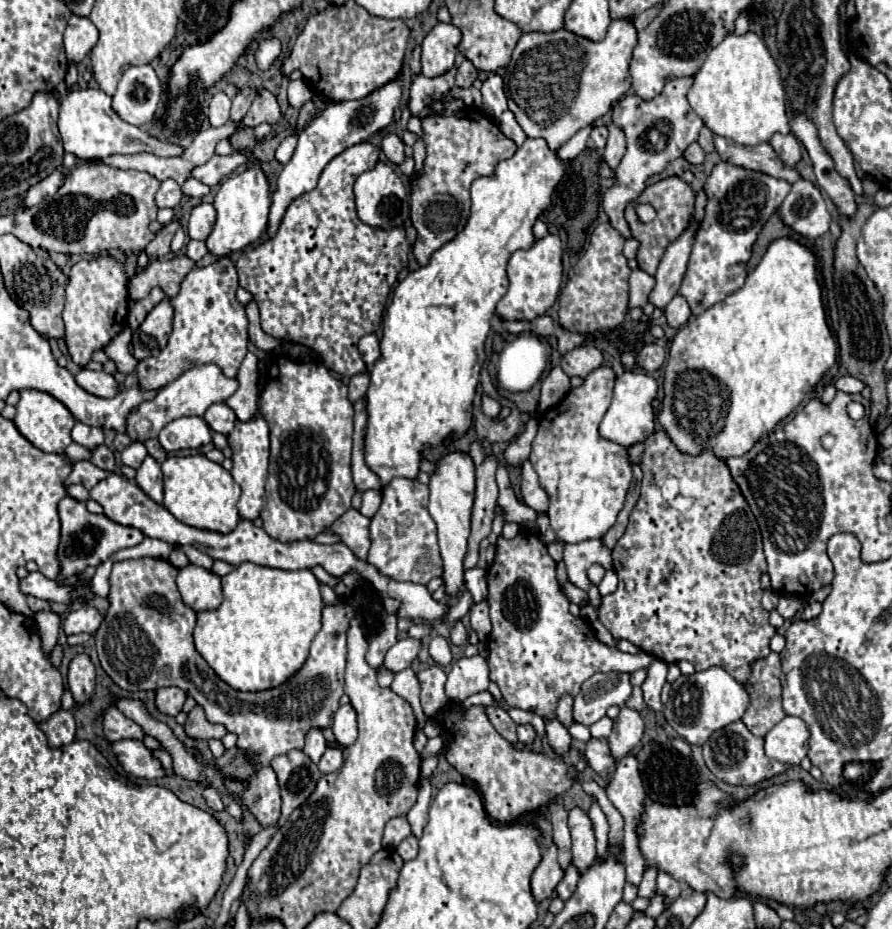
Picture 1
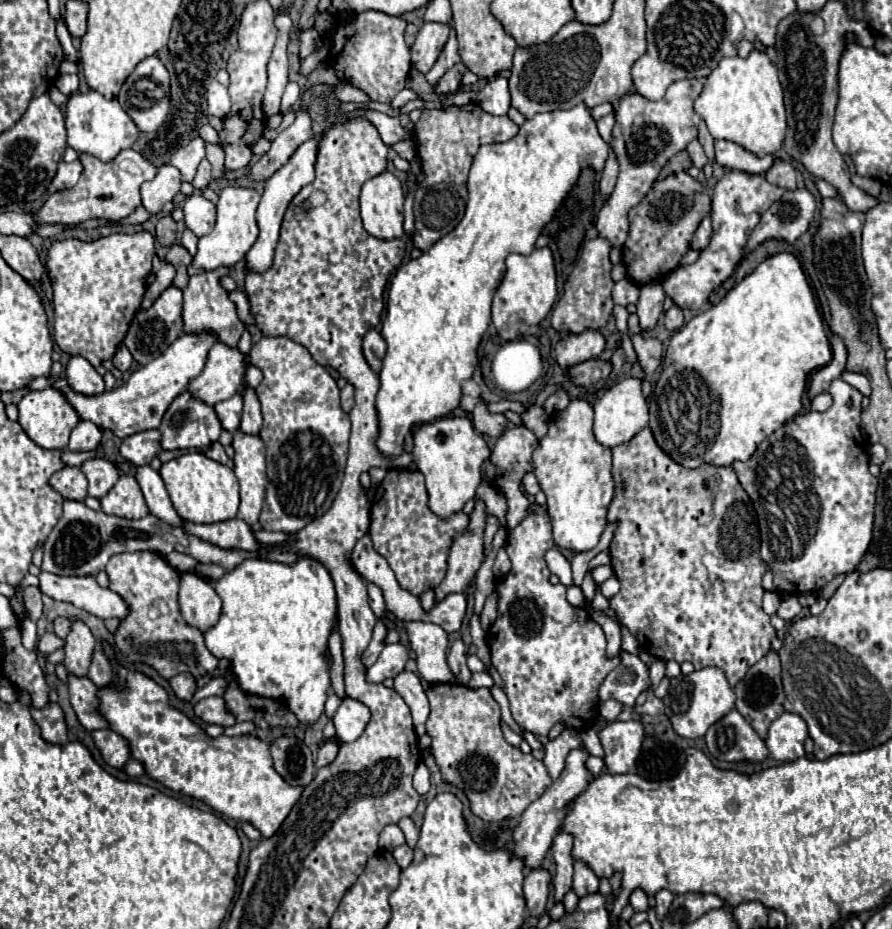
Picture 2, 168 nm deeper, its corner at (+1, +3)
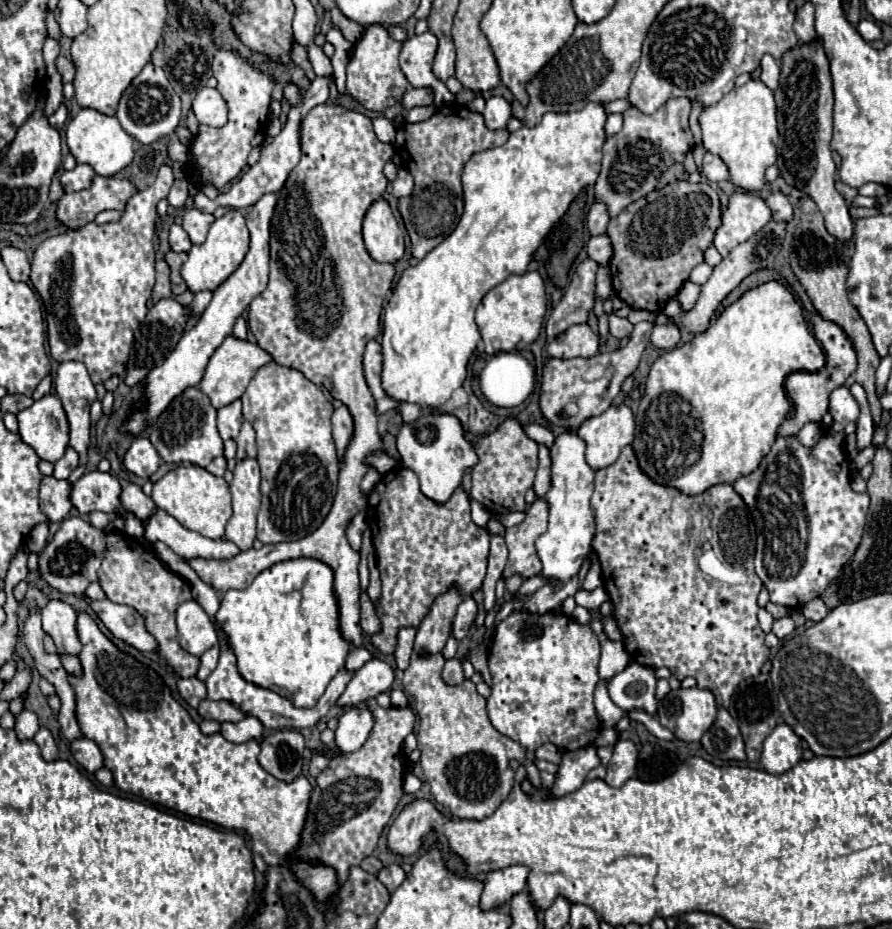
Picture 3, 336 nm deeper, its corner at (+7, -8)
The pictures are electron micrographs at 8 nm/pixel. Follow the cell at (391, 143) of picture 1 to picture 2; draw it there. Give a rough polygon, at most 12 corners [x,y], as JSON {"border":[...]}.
{"border":[[364,108],[388,146],[406,138],[396,116]]}

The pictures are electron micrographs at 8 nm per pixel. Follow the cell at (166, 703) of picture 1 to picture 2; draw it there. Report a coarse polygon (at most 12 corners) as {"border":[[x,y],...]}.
{"border":[[188,672],[170,678],[180,700],[192,700],[196,678]]}

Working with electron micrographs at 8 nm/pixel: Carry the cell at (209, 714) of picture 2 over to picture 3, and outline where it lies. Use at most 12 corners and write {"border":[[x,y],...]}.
{"border":[[208,701],[198,705],[202,719],[238,723],[244,713],[228,701]]}

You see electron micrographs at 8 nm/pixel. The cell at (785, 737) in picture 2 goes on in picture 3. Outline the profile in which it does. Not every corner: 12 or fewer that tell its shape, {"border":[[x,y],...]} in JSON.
{"border":[[780,723],[764,739],[760,763],[786,773],[802,759],[800,737]]}

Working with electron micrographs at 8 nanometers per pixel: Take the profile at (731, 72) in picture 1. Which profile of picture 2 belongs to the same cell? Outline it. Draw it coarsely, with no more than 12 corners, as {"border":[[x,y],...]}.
{"border":[[764,52],[724,58],[694,108],[712,138],[756,156],[786,132]]}

